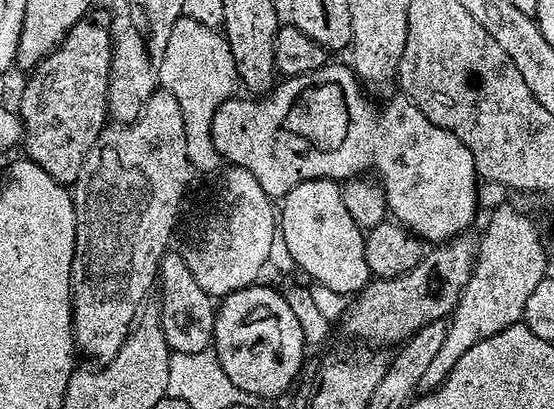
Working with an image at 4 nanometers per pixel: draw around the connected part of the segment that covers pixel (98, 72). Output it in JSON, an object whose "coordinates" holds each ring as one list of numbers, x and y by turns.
{"coordinates":[[83,19,75,23,75,27,61,40,60,45,36,66,35,71,28,74,29,82,21,93,19,116,24,156,39,167,43,167,43,171,47,171,51,179,66,187,72,186,73,180,83,167,83,159,87,159,91,147,97,142,98,135,107,125,105,100,111,75,113,41,109,37,108,24,101,22,100,25,97,21,89,20]]}

